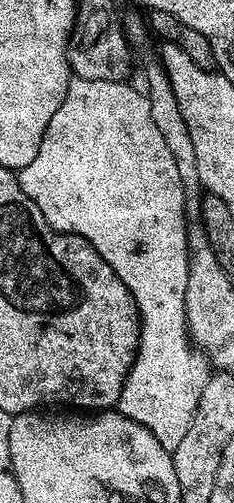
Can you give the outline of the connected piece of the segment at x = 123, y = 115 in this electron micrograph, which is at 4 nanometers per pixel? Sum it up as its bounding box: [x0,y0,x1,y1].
[17,77,212,452]

